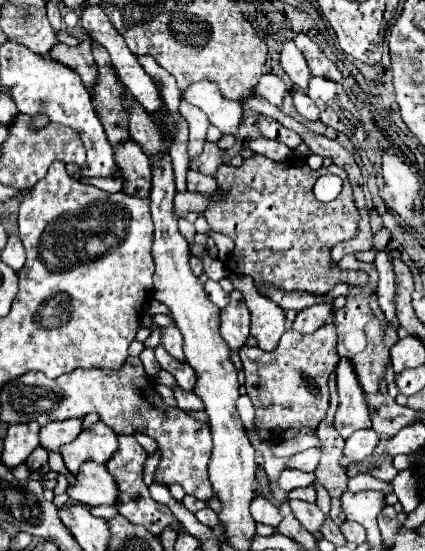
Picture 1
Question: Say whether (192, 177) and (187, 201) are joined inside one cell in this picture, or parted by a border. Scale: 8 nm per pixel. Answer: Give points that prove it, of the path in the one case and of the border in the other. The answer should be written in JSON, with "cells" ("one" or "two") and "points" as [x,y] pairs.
{"cells":"two","points":[[188,191],[201,193],[206,197],[211,197],[216,192],[216,189],[218,189]]}

